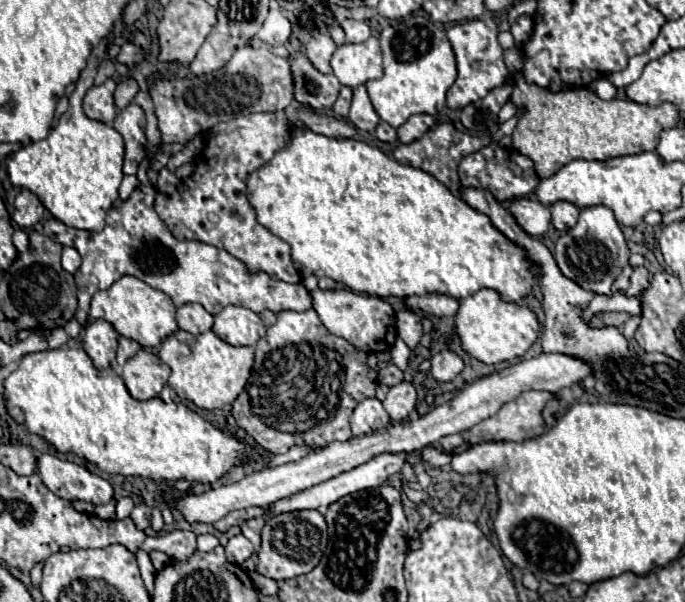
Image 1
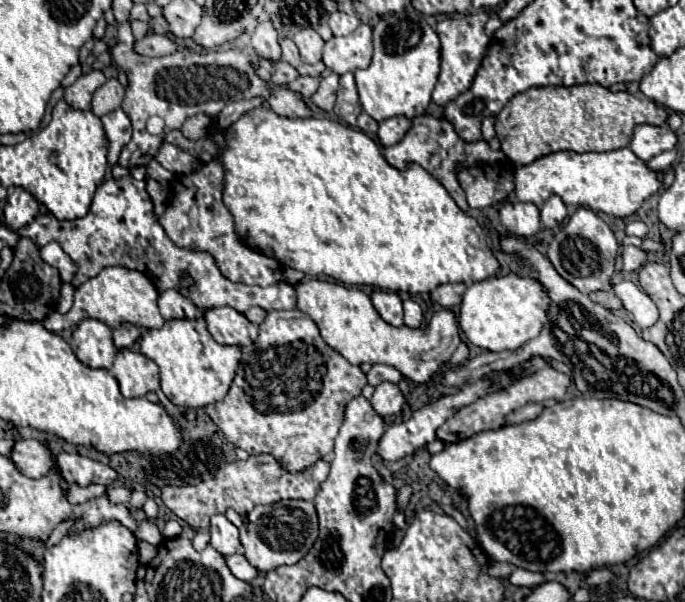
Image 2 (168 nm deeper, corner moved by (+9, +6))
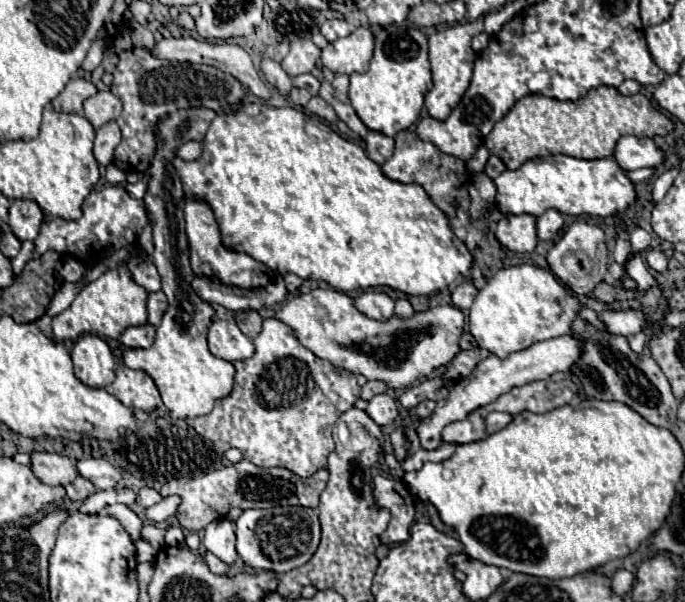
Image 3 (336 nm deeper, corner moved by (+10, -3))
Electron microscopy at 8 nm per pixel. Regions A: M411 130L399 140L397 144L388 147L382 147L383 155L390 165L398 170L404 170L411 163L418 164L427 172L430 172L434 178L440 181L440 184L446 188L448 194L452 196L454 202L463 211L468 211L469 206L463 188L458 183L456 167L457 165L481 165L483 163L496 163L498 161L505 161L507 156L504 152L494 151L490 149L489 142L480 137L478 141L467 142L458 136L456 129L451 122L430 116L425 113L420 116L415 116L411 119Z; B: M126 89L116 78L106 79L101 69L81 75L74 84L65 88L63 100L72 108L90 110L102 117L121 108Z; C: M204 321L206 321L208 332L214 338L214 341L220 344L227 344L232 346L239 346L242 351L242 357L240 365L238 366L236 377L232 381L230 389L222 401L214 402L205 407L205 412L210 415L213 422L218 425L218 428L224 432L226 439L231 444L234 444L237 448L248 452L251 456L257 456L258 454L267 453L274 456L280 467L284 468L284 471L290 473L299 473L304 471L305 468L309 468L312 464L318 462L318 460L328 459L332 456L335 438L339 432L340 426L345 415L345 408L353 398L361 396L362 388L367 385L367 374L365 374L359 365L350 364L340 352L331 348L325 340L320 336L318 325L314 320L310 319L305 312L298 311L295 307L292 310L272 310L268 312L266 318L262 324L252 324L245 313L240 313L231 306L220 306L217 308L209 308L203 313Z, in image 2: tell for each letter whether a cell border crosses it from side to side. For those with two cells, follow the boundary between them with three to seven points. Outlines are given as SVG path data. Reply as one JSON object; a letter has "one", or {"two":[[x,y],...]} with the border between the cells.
{"A":"one","B":{"two":[[106,79],[93,94],[91,108]]},"C":{"two":[[259,325],[254,342],[241,349]]}}

